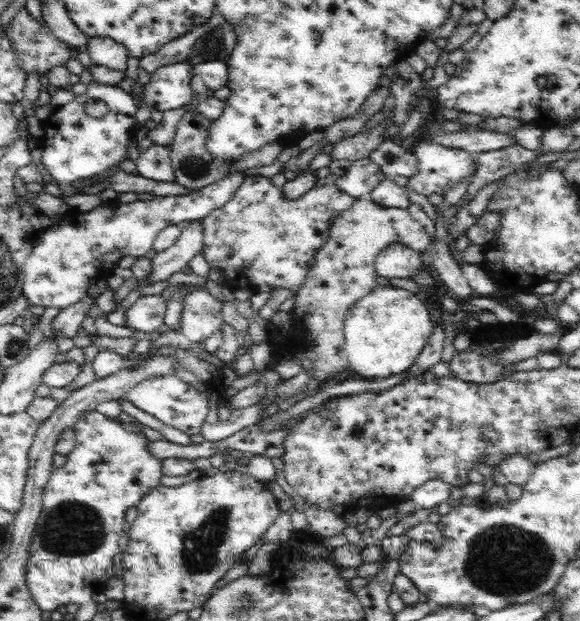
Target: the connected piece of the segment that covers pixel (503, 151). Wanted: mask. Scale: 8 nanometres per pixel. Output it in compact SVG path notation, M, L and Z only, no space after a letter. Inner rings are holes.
M518 144L500 148L500 150L491 150L491 152L476 153L476 174L466 188L464 197L467 196L472 200L486 184L516 173L534 158L536 158L534 151L526 150Z

